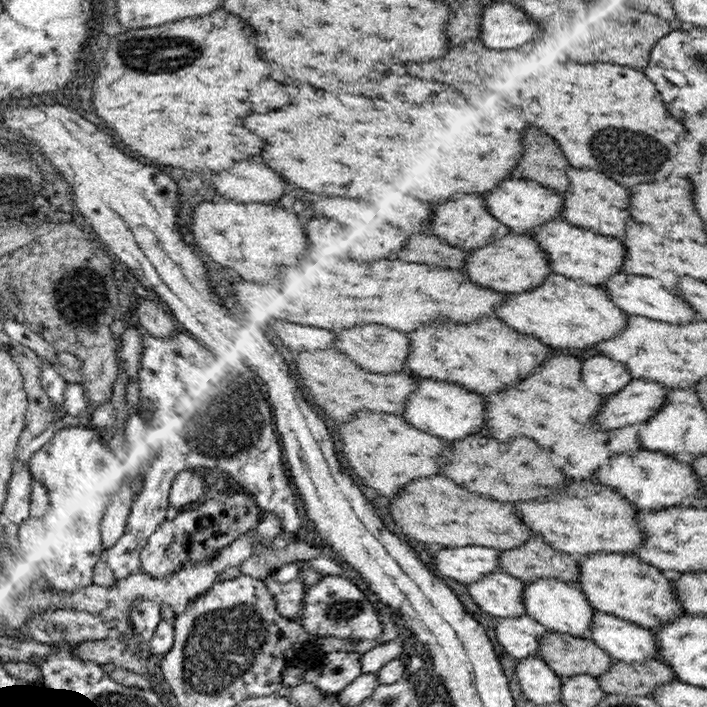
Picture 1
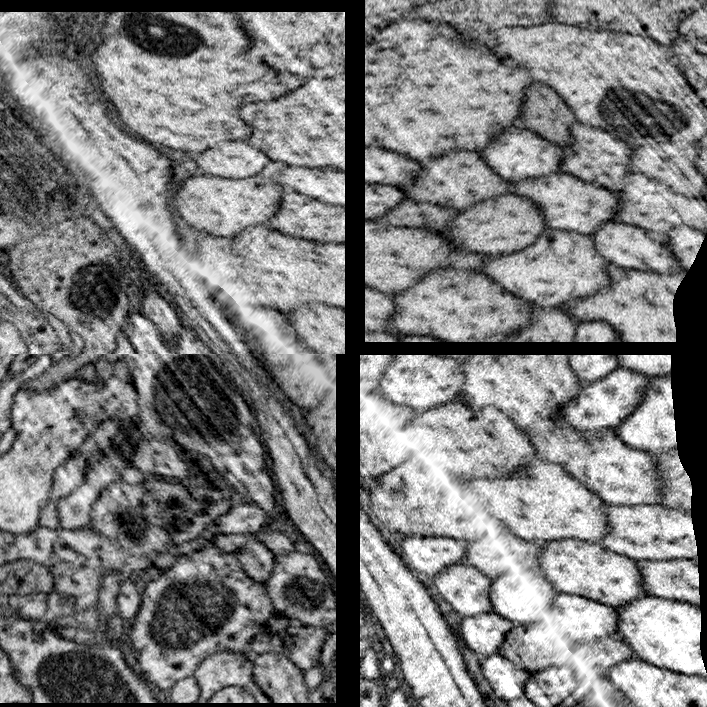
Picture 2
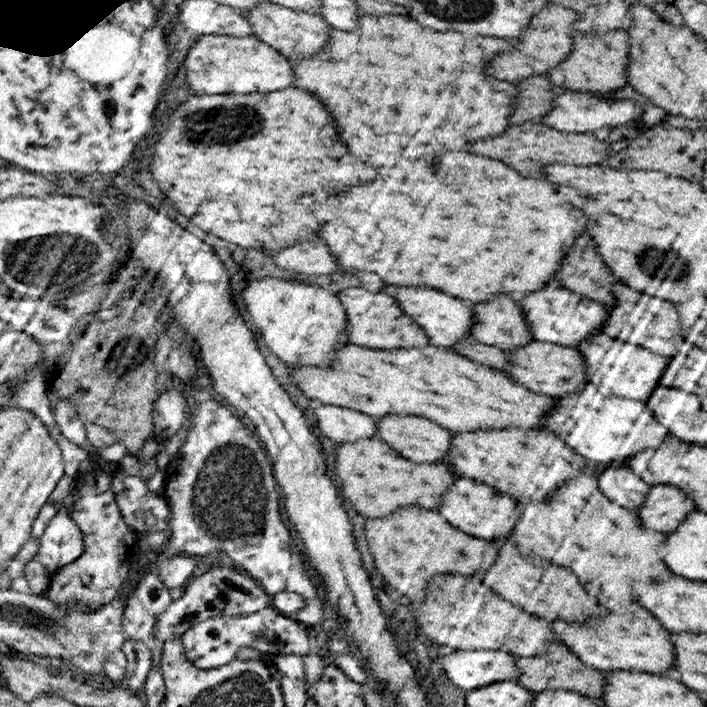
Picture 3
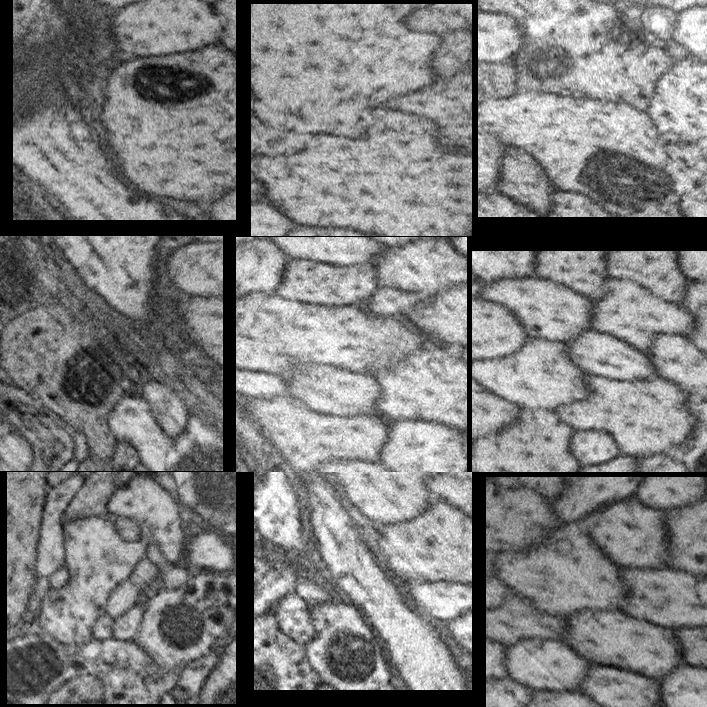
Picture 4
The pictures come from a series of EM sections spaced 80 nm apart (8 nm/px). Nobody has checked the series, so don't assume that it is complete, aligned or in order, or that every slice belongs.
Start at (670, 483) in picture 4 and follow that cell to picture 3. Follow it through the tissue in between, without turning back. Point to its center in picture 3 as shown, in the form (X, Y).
(706, 548)

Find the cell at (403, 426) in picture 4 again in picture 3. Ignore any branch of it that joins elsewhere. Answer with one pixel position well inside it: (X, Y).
(477, 509)

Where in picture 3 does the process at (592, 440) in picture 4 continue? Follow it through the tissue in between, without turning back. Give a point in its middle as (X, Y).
(623, 488)

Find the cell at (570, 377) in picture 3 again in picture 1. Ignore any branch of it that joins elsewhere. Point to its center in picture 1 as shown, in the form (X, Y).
(514, 265)

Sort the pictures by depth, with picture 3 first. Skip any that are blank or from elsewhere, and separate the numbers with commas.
3, 1, 2, 4

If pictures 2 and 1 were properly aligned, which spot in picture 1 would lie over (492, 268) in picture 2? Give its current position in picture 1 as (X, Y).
(487, 305)

